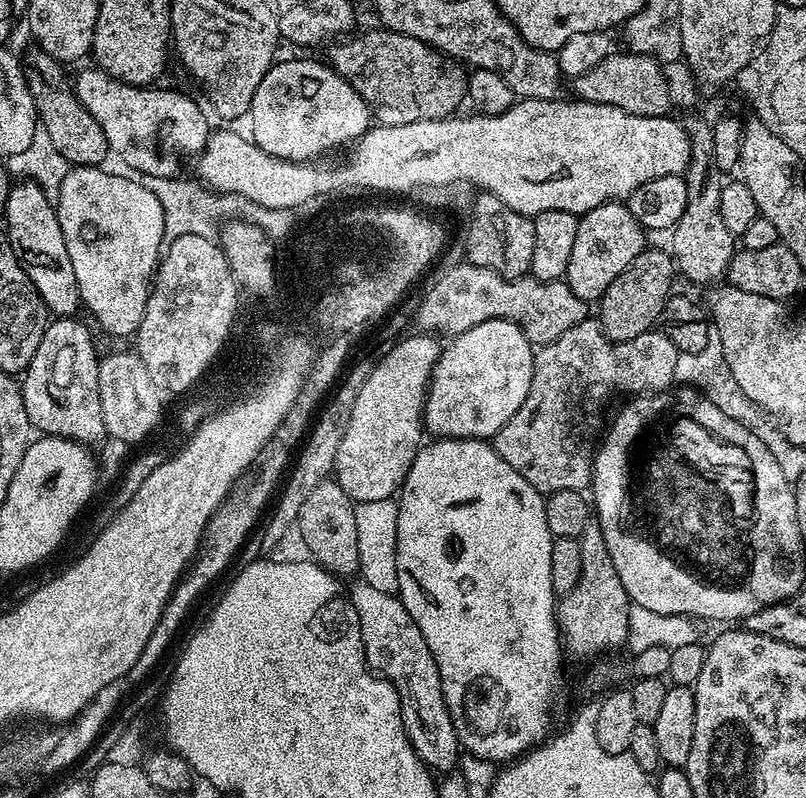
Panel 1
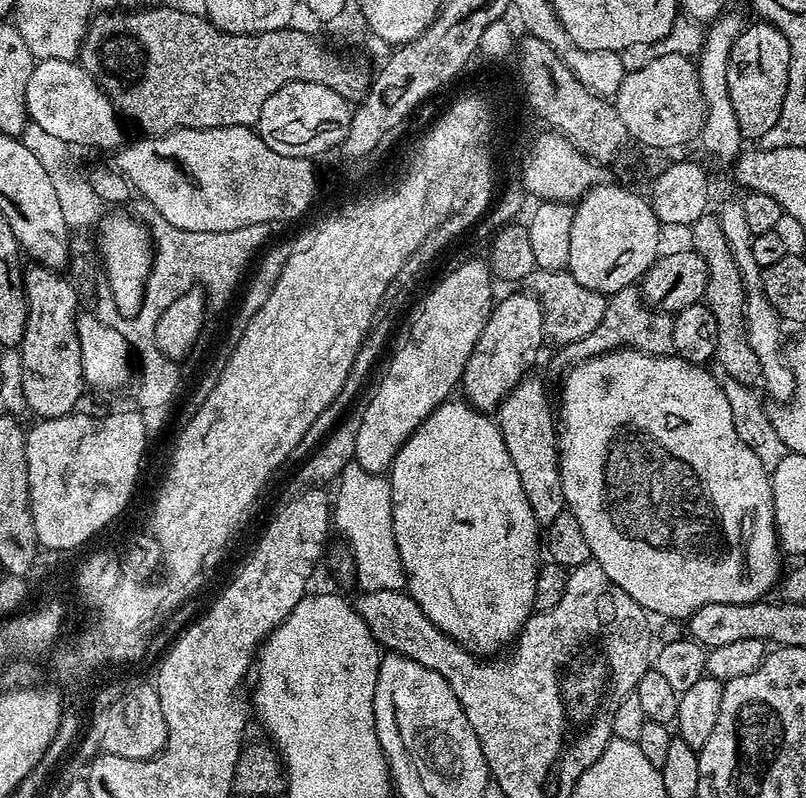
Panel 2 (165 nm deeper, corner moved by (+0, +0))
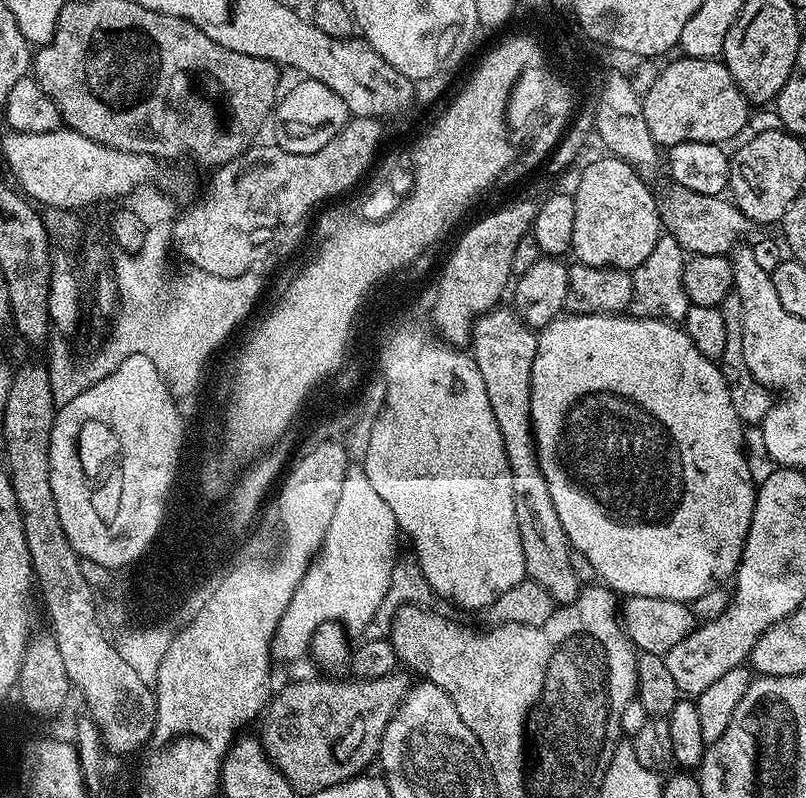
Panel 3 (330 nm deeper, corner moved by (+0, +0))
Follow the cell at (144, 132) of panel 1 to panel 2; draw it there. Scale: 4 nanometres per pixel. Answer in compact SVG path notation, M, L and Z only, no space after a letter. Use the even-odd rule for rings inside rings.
M62 58L36 60L33 63L30 78L26 82L26 110L31 123L38 123L47 133L54 134L69 146L81 144L84 148L112 148L111 150L116 150L125 143L124 132L120 129L122 120L116 107L76 60L63 60Z

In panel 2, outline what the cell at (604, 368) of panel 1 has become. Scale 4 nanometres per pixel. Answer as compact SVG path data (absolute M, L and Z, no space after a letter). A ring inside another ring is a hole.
M639 287L623 288L608 297L606 314L602 322L598 322L598 330L586 334L586 338L578 338L578 342L570 342L559 349L556 360L563 366L573 362L589 360L591 356L604 356L618 348L633 348L651 356L670 356L674 353L674 328L672 316L660 311L659 308L649 308L640 296Z

